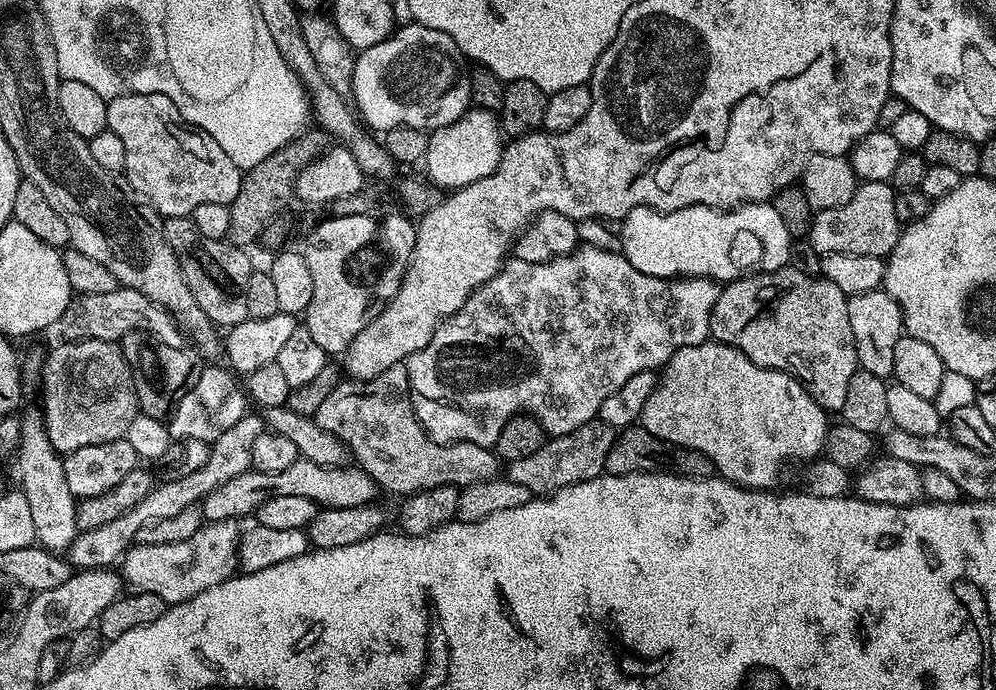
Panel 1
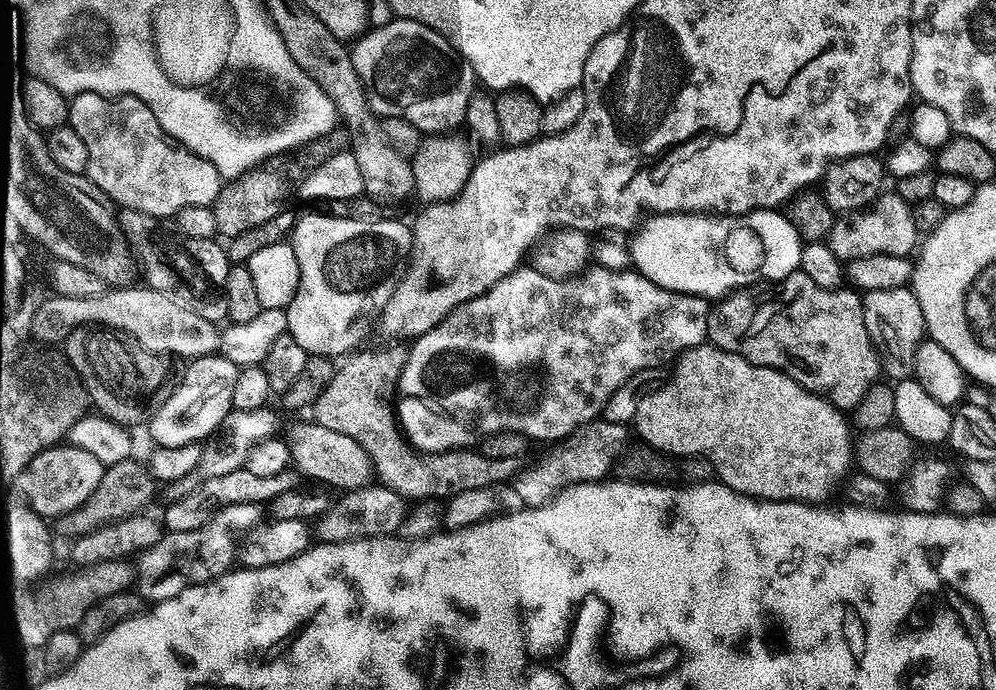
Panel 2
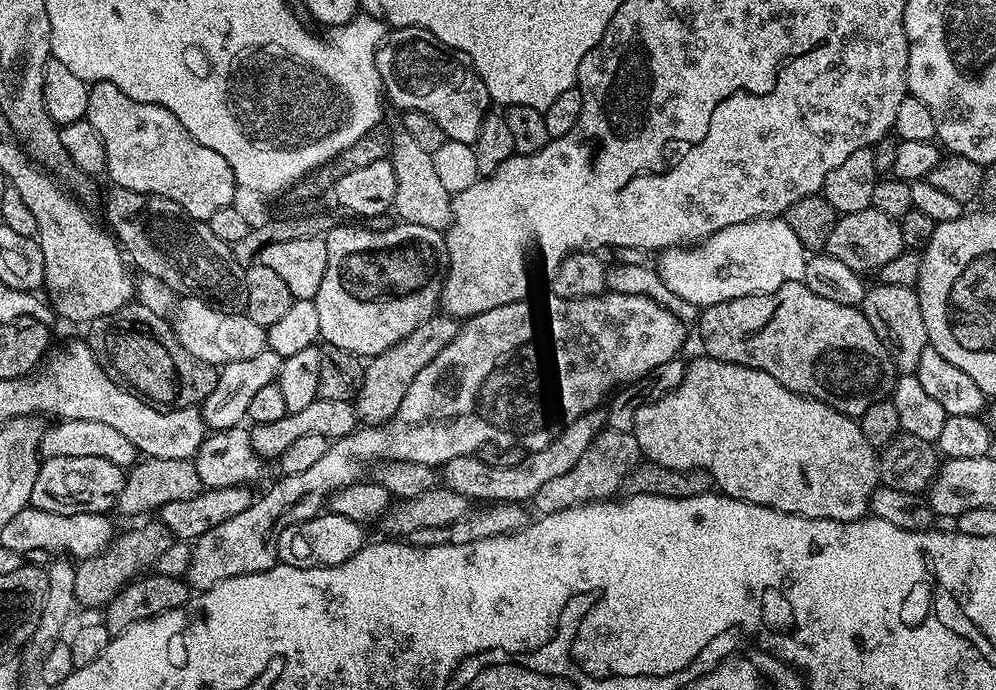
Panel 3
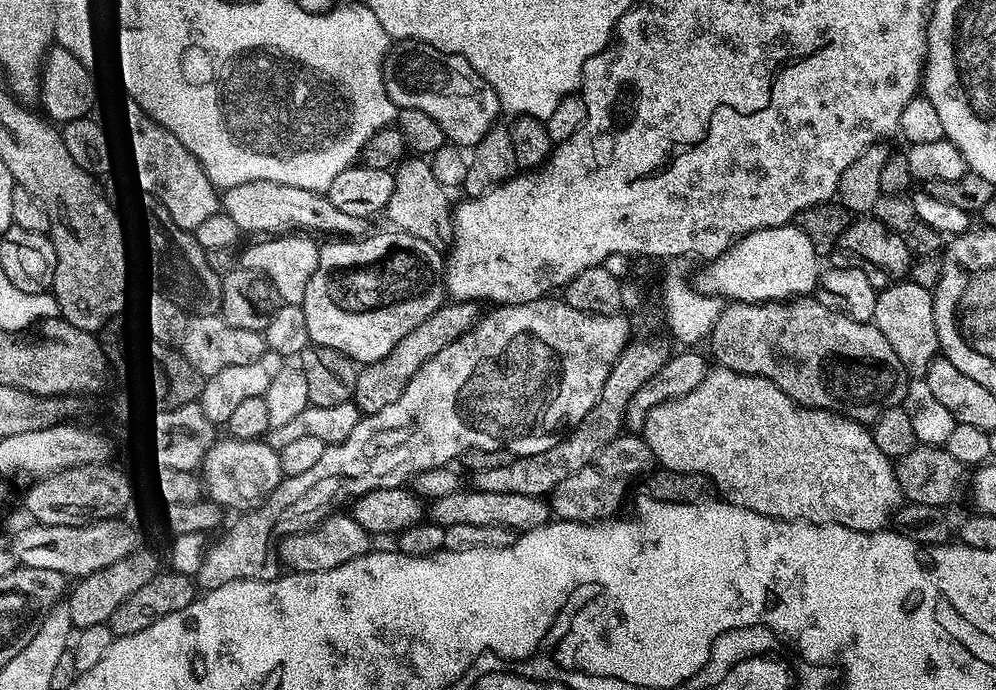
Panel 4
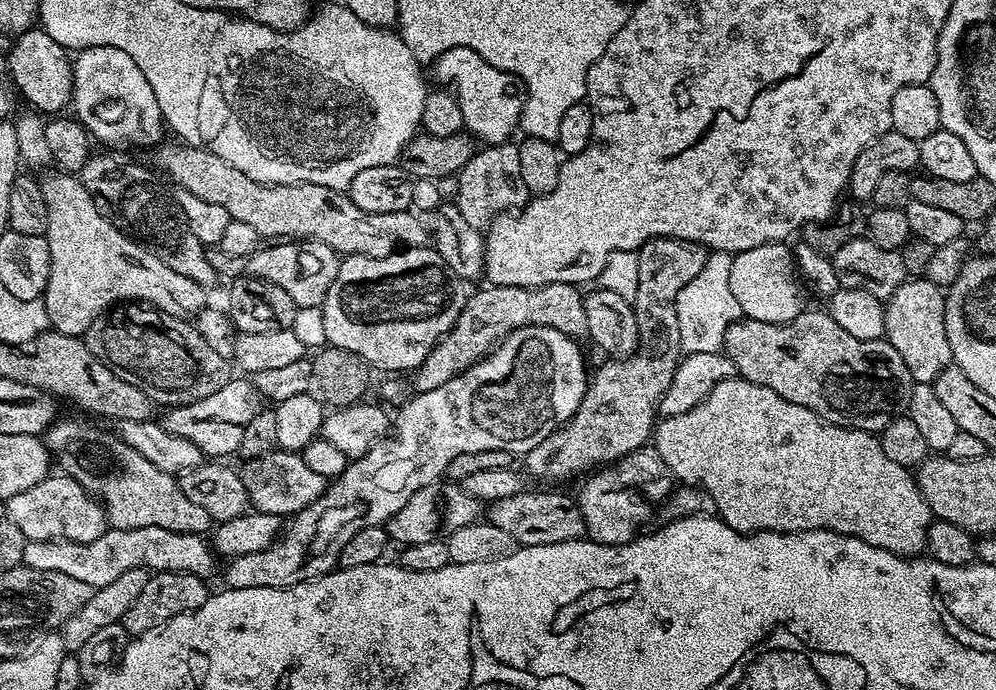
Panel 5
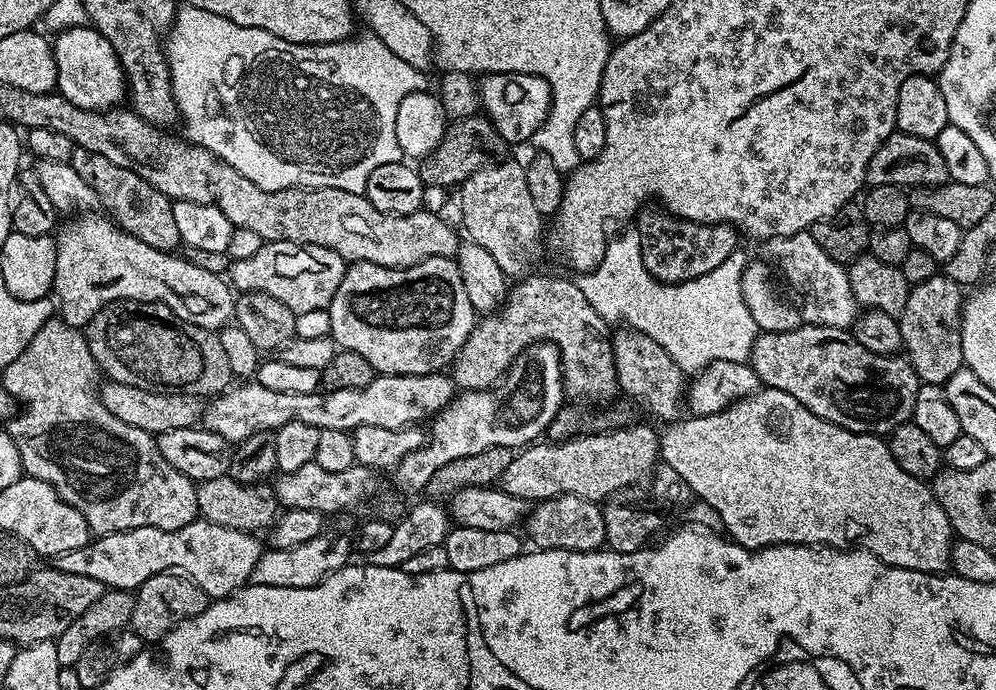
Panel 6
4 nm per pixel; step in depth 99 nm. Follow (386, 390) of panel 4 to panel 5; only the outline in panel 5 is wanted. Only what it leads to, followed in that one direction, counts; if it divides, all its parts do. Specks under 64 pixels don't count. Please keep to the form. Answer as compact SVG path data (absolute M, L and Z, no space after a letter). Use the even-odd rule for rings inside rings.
M548 283L532 288L489 285L484 286L484 289L473 295L471 293L465 299L464 308L460 311L459 318L452 330L441 338L416 369L413 375L415 376L413 389L416 392L437 389L450 378L464 372L470 365L476 364L477 361L487 356L514 329L524 328L526 325L548 325L551 328L562 330L567 336L579 337L579 332L581 335L587 329L583 293L575 285L568 283Z

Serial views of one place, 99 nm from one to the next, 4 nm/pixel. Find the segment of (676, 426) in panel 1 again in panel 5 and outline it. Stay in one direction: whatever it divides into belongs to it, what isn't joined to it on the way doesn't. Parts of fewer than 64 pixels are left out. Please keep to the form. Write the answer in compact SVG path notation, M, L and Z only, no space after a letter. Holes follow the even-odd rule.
M733 378L718 382L710 394L698 406L686 410L686 414L665 416L655 425L654 451L666 462L670 473L680 484L692 484L696 488L706 490L714 498L714 506L721 520L734 530L745 534L754 532L805 532L825 528L831 532L843 532L862 542L870 542L870 546L878 546L882 550L896 552L899 556L919 557L925 551L928 542L928 526L934 517L926 498L922 498L922 490L916 484L916 477L909 469L898 466L898 462L882 451L879 435L863 432L857 428L844 428L841 424L832 424L818 414L806 410L806 406L798 406L794 402L786 402L782 394L774 394L766 386L758 386L749 380Z

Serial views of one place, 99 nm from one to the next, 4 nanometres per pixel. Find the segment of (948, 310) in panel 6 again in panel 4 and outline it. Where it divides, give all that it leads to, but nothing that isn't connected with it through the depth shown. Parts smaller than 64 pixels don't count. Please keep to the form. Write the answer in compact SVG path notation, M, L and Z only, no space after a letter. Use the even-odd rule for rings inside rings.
M908 278L889 284L876 293L871 323L875 324L878 330L882 330L886 342L890 342L894 354L898 354L898 362L902 362L902 366L912 378L927 377L930 362L937 359L940 352L932 298L933 293L929 289L912 283Z

